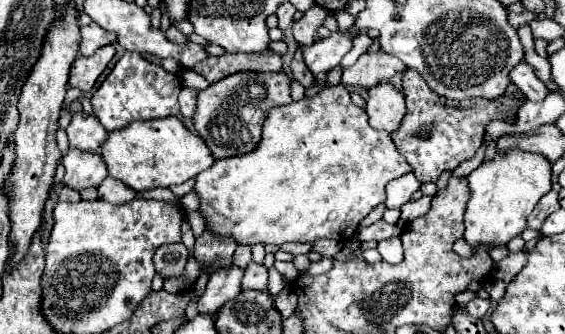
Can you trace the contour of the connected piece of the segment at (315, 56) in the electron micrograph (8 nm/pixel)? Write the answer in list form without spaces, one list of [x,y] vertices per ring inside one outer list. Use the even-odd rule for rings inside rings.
[[[337,29],[333,31],[329,37],[309,45],[309,47],[301,47],[303,57],[305,57],[305,65],[313,71],[315,79],[319,83],[325,83],[325,75],[329,69],[333,69],[335,65],[339,65],[339,61],[343,59],[343,55],[353,47],[353,33],[351,29]]]

